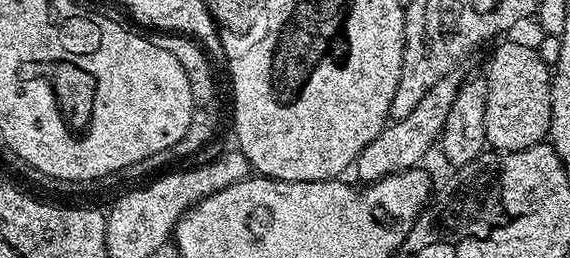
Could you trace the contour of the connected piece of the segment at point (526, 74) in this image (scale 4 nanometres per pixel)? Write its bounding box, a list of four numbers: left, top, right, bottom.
[485,40,553,152]

